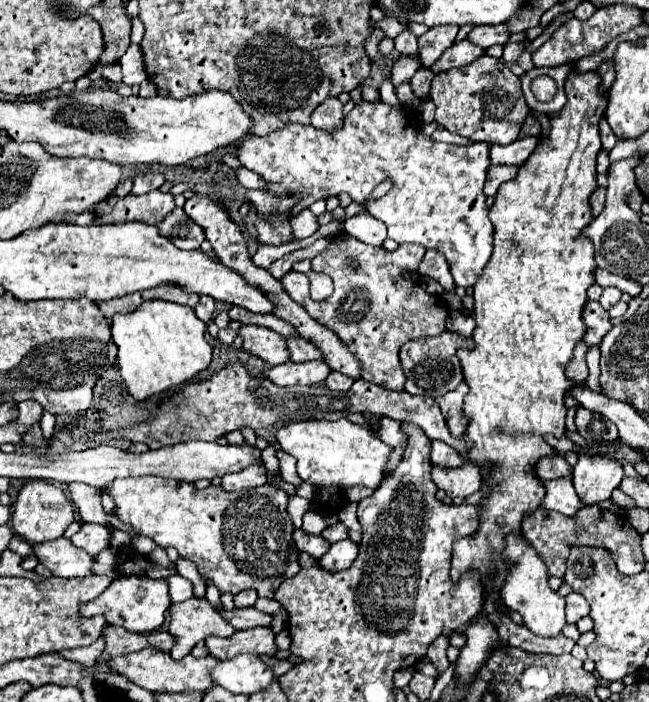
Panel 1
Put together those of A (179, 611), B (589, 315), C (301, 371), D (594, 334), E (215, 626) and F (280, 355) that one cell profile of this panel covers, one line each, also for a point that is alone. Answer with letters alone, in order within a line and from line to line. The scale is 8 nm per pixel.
A E
B D
C
F

